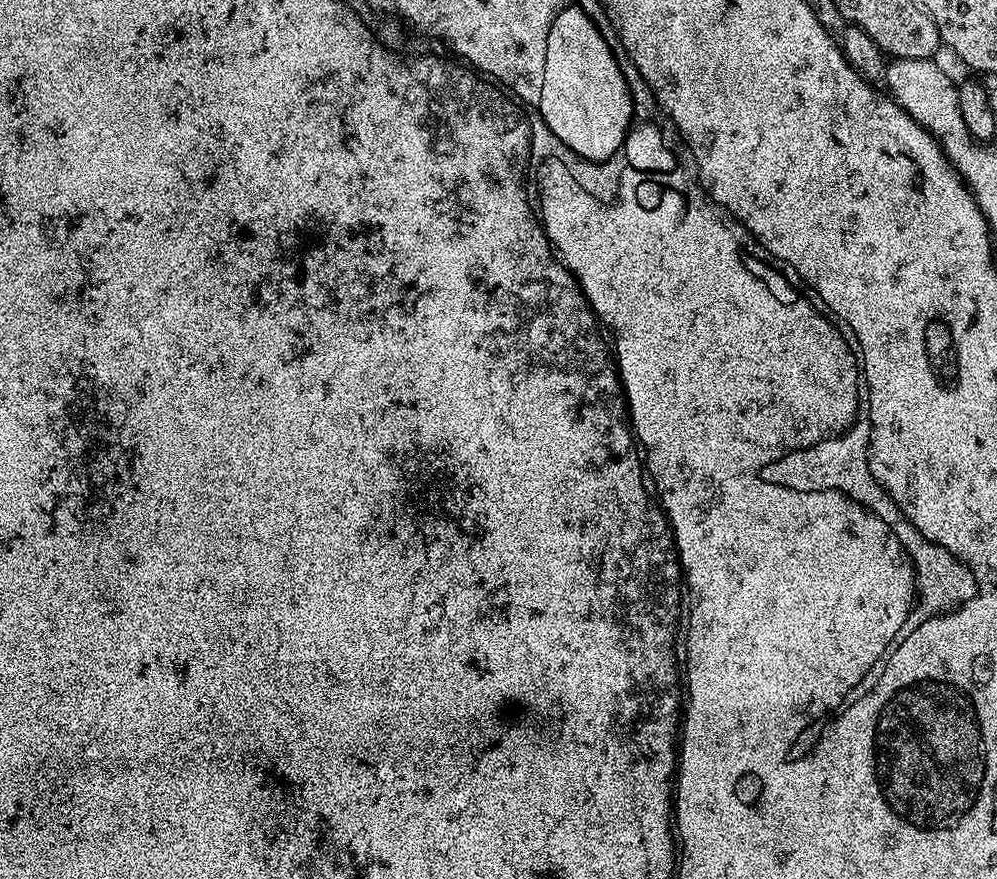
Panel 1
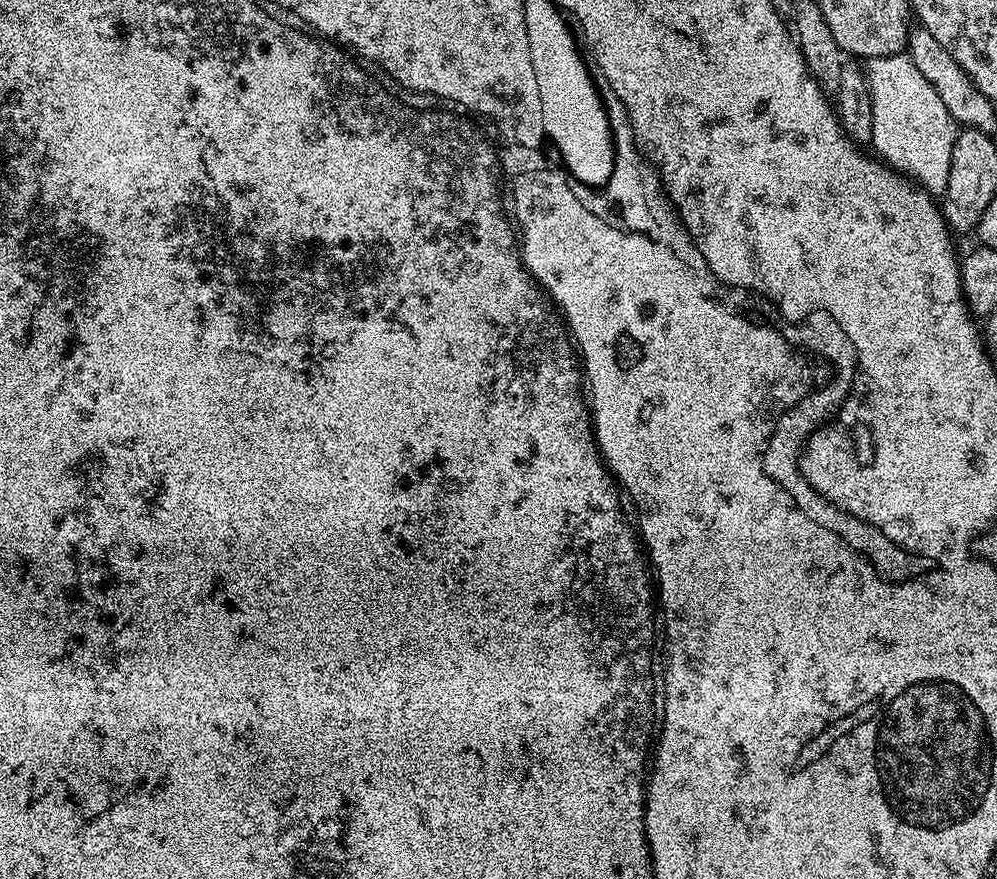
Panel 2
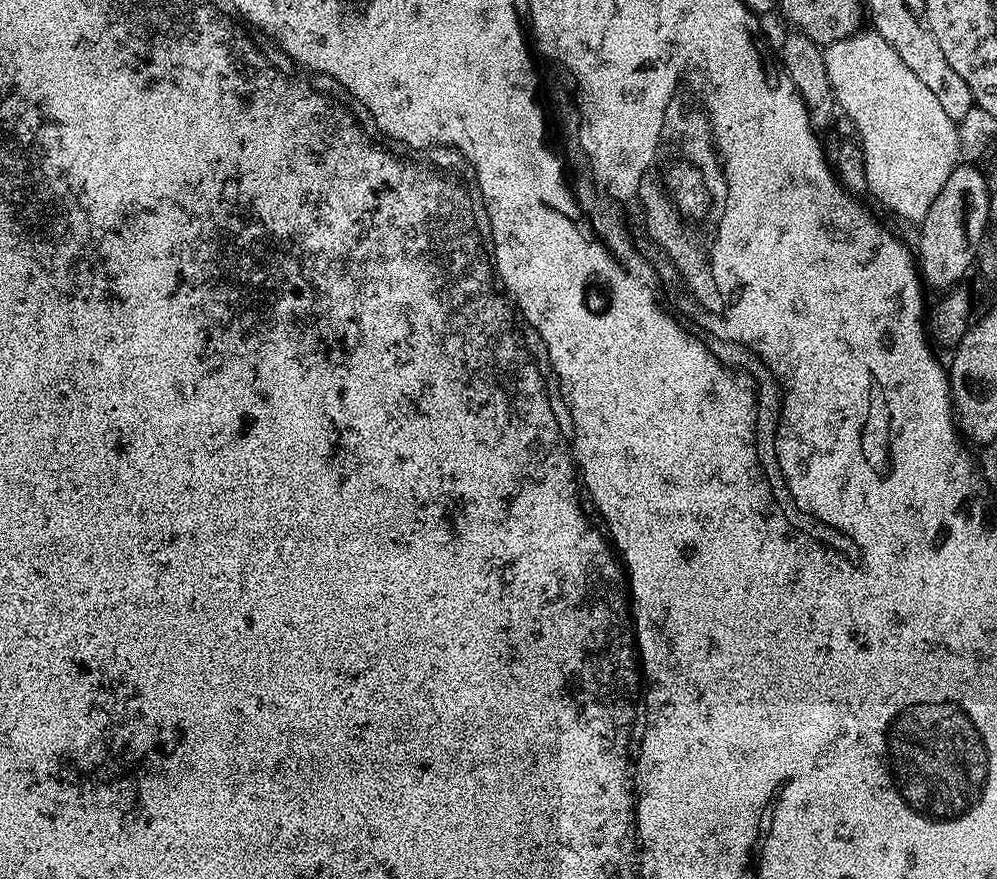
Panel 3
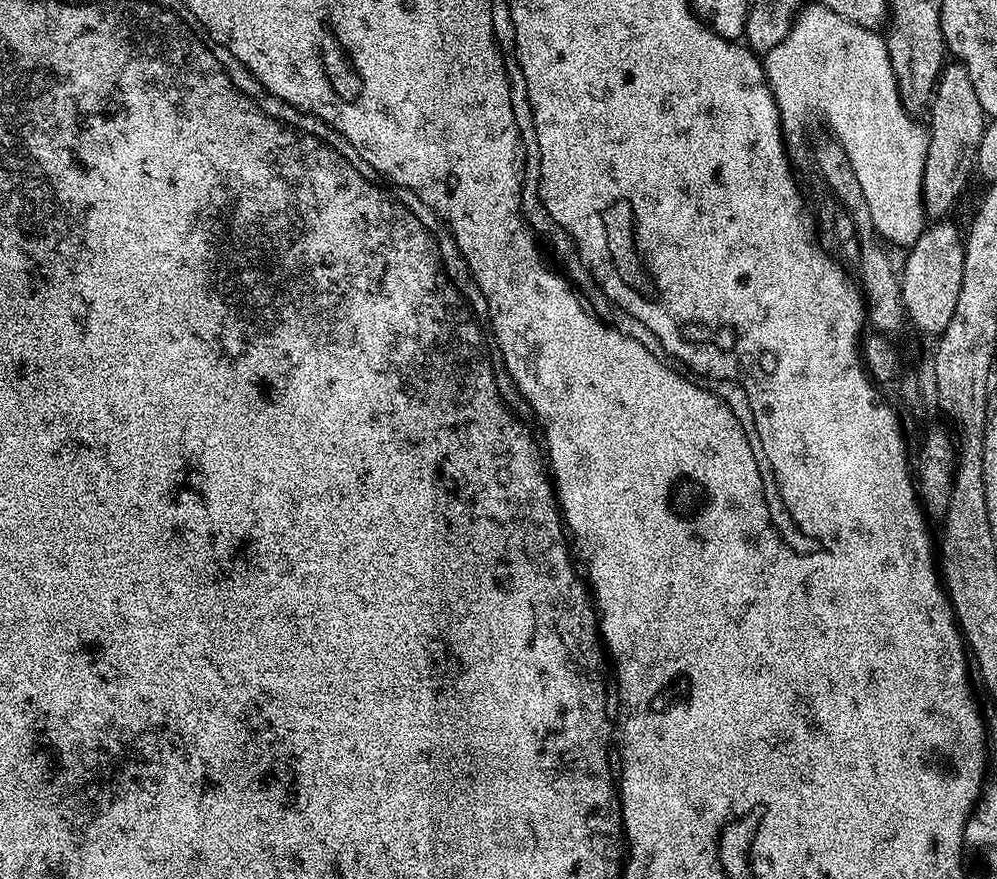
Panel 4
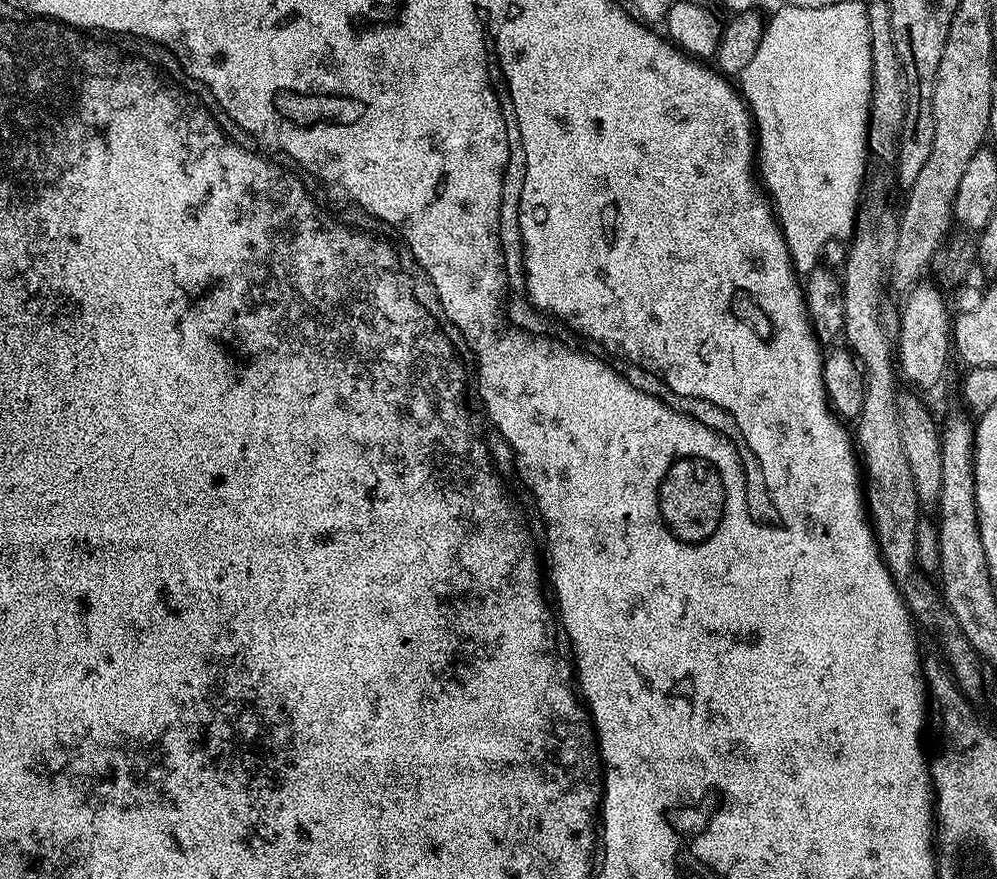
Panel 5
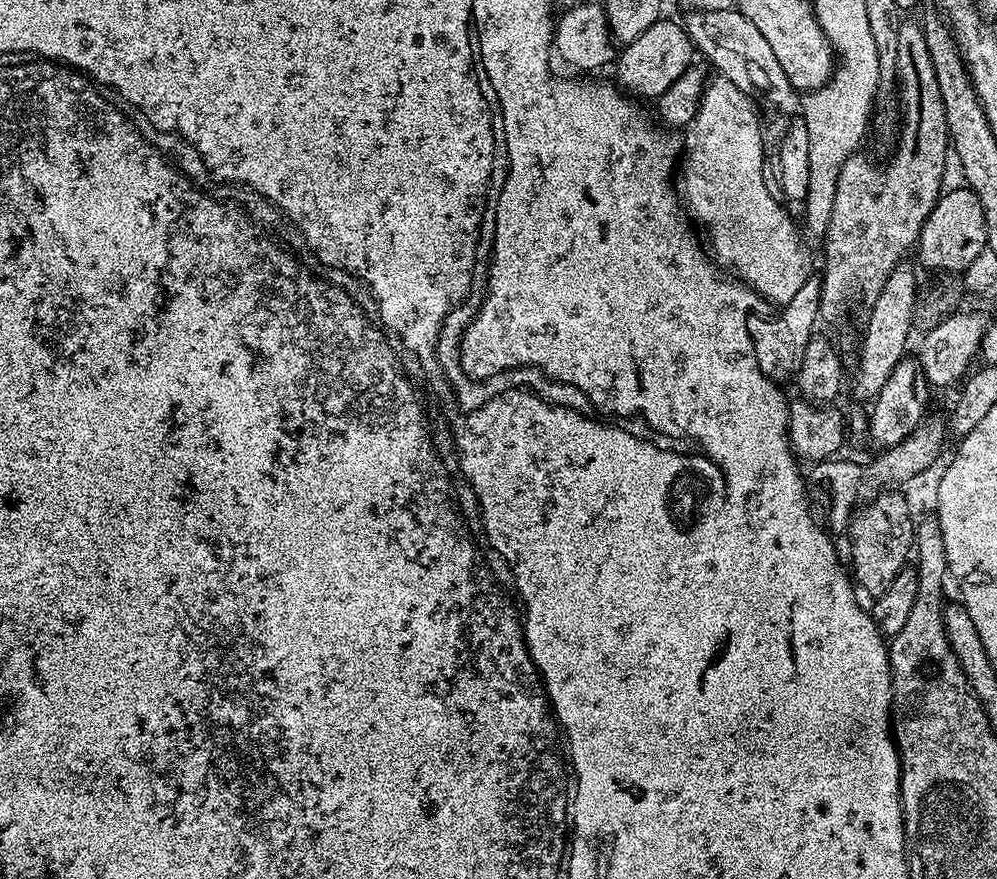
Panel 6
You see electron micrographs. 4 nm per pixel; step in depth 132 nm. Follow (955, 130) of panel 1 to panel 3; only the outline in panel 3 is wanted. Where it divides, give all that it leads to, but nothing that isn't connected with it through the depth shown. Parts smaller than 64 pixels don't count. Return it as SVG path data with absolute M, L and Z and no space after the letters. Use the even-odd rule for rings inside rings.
M861 30L852 36L836 40L833 44L827 45L823 49L823 53L829 82L832 84L832 95L838 101L839 111L841 113L844 111L856 123L856 128L860 131L858 143L865 158L867 191L870 196L873 196L878 203L885 204L894 215L901 216L904 220L913 220L913 222L924 220L926 210L930 210L934 198L938 198L938 190L942 190L940 185L940 124L948 124L951 120L950 114L946 114L946 110L942 110L938 98L934 98L934 93L910 71L910 66L906 66L906 62L902 62L902 58L898 58L898 53L890 46L890 42L886 42L886 38L882 38L874 31Z

